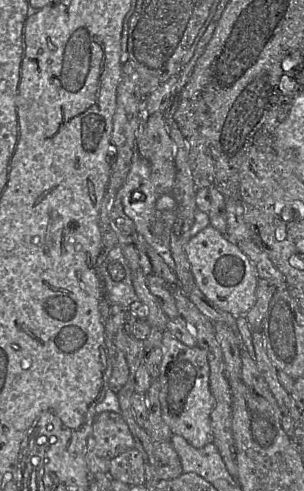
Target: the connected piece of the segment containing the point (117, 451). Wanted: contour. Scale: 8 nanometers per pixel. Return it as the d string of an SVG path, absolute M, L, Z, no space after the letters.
M105 411L96 414L85 453L90 475L108 474L110 461L134 446L130 429L119 413Z

